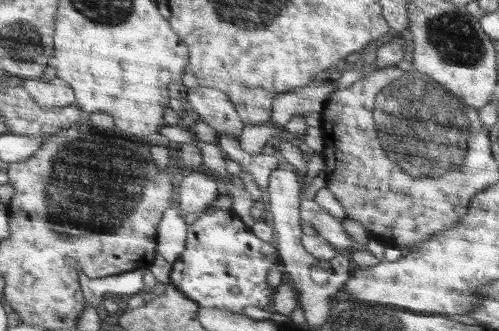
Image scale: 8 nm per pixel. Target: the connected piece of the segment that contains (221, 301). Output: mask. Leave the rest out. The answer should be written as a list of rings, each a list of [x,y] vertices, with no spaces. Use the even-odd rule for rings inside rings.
[[[217,208],[216,210],[209,210],[208,212],[201,214],[197,220],[188,227],[185,249],[180,253],[177,261],[172,263],[169,281],[177,284],[185,295],[193,299],[194,302],[198,303],[198,306],[202,308],[219,308],[229,312],[242,313],[247,305],[255,305],[255,307],[261,308],[262,310],[269,310],[267,309],[267,305],[273,301],[273,291],[276,291],[269,282],[269,273],[274,269],[275,265],[277,265],[277,251],[275,251],[275,245],[269,245],[269,242],[263,241],[262,239],[259,239],[259,236],[253,235],[253,233],[249,231],[249,227],[241,221],[241,218],[237,217],[236,213],[233,213],[232,208]],[[231,287],[237,287],[239,293],[232,293]]]

